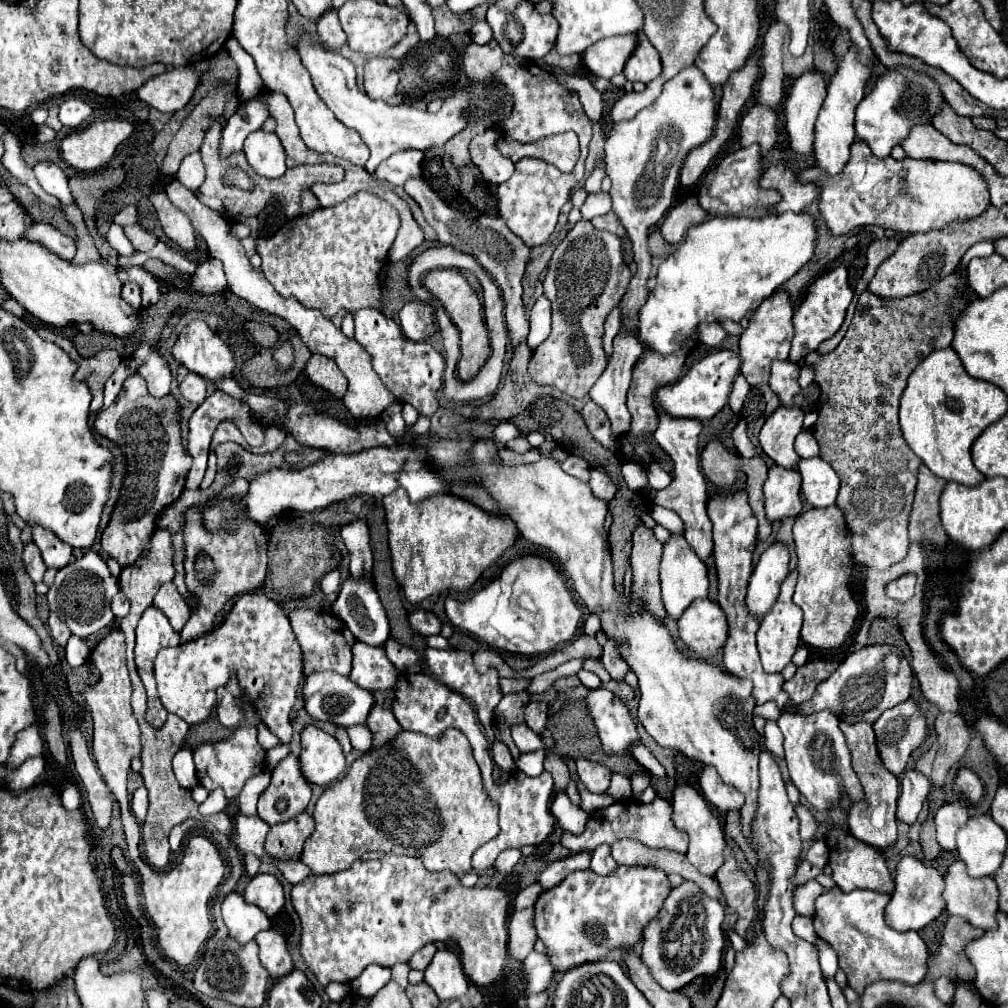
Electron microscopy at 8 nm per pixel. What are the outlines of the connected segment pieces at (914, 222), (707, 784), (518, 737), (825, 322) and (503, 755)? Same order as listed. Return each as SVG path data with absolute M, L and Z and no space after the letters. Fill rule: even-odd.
M856 140L852 144L850 160L838 176L826 176L824 170L812 166L802 170L800 180L822 186L820 214L834 234L846 234L856 226L868 226L868 224L892 228L896 232L906 232L906 234L928 232L934 228L940 230L950 222L966 222L978 218L990 204L988 186L984 186L984 180L970 166L960 166L956 162L924 162L912 158L894 160L892 156L876 158L862 140Z
M706 766L700 772L700 788L704 798L716 806L720 812L728 812L728 810L740 810L744 804L744 794L740 794L736 788L728 786L722 782L722 778L718 776L716 768Z
M514 724L510 728L512 728L512 738L520 752L534 752L534 750L546 748L542 740L536 736L536 732L532 732L526 724Z
M842 264L832 268L828 274L822 274L818 280L814 280L810 284L810 290L806 292L806 298L802 300L802 304L798 306L798 310L794 314L796 334L792 340L792 350L790 350L788 360L798 364L800 360L804 360L804 356L818 350L818 346L824 340L832 338L842 326L842 320L844 320L848 304L852 302L852 296L854 296L854 290L850 288L850 282L848 282L848 268Z
M494 738L494 744L492 744L492 758L494 758L494 762L496 762L502 770L514 770L514 768L516 768L516 766L514 766L514 758L512 758L508 746L506 746L504 742L496 740L496 738Z

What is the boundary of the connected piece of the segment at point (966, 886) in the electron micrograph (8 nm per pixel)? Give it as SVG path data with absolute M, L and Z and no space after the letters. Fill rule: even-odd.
M958 860L948 868L944 880L944 902L950 914L962 916L982 930L994 930L998 926L998 888L992 878L970 878L964 862Z

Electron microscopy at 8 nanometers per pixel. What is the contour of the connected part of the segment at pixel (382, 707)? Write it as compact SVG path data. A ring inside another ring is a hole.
M374 704L368 714L366 724L370 726L374 734L374 748L382 746L382 742L396 738L396 734L402 730L402 726L396 722L392 710L386 704Z

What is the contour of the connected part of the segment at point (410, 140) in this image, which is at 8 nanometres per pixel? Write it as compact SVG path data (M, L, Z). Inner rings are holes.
M302 34L296 40L296 52L300 54L304 66L308 68L314 88L318 92L318 96L328 104L328 108L336 114L336 118L356 130L360 134L360 138L364 140L364 144L370 148L370 158L366 162L366 170L374 172L378 162L388 158L388 154L392 154L392 150L404 150L404 146L414 146L418 150L424 150L428 146L444 146L454 134L462 132L468 122L466 122L466 112L470 108L470 92L466 92L464 88L454 90L444 102L442 108L438 112L420 112L408 104L386 104L380 100L370 100L364 92L358 90L356 86L356 72L354 66L342 58L336 52L328 52L322 46L318 46L308 34Z

